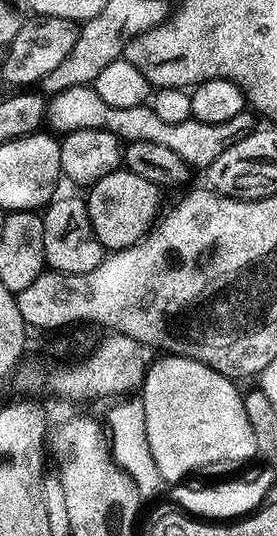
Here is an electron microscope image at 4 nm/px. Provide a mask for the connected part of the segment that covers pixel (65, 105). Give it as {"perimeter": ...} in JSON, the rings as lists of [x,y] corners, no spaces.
{"perimeter":[[[95,86],[75,87],[51,96],[46,103],[46,123],[53,132],[67,133],[78,129],[102,129],[118,136],[125,144],[134,141],[154,141],[154,145],[166,145],[166,149],[178,153],[189,168],[207,169],[211,163],[218,161],[230,145],[238,145],[242,137],[250,137],[258,130],[257,116],[246,109],[242,113],[230,117],[230,121],[218,121],[218,125],[210,125],[206,121],[187,119],[173,125],[162,121],[154,113],[150,105],[130,105],[130,109],[118,109],[114,105],[106,105],[102,97],[98,97]]]}

